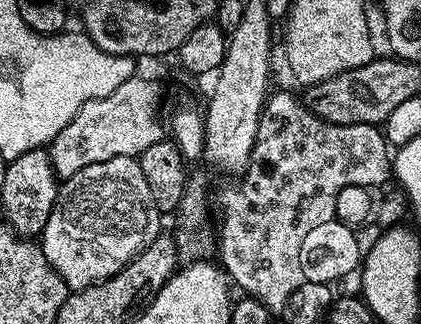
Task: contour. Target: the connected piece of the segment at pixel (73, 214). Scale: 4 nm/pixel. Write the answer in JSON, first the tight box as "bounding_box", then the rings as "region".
{"bounding_box":[39,157,163,291],"region":[[[116,157],[103,163],[91,163],[91,167],[83,167],[83,171],[64,178],[51,211],[51,219],[47,219],[47,227],[41,232],[39,244],[43,255],[47,255],[47,263],[55,267],[70,290],[76,291],[123,271],[127,263],[134,261],[162,233],[161,220],[163,214],[155,207],[155,199],[151,199],[151,187],[147,187],[147,179],[143,179],[140,160]]]}

